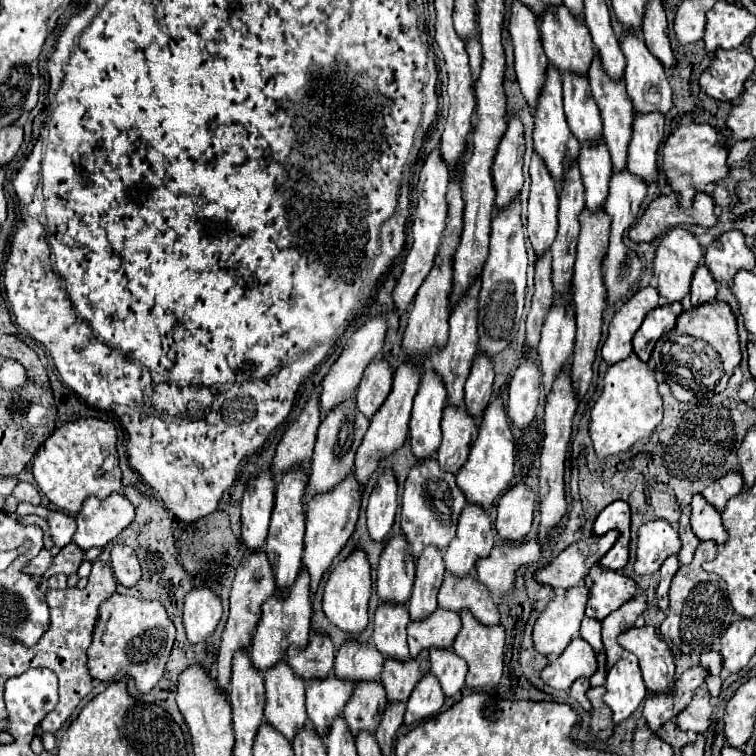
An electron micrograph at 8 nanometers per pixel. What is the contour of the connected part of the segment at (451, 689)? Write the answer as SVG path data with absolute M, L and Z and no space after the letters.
M453 647L447 649L429 649L431 653L431 673L439 679L443 693L447 697L455 695L465 687L465 675L467 675L467 663L455 655Z

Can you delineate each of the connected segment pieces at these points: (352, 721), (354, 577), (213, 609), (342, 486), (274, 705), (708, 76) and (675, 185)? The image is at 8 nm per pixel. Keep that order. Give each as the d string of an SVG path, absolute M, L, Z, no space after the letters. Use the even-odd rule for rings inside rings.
M359 681L343 709L343 717L347 719L353 735L361 729L375 733L385 703L387 699L381 681Z
M355 547L351 555L335 565L331 571L325 593L323 593L323 613L327 619L347 633L361 633L367 627L367 603L371 597L371 567L367 555L361 547Z
M191 589L183 599L183 625L187 631L187 639L191 643L205 641L215 631L221 613L221 601L211 589Z
M353 473L345 477L341 483L337 483L333 489L329 489L327 493L319 493L309 501L303 565L311 575L311 593L317 591L317 585L323 573L329 569L331 561L337 557L337 553L343 549L343 545L351 537L357 523L357 515L359 515L359 505L361 505L361 485Z
M279 661L265 673L265 721L293 741L297 729L307 723L305 681Z
M717 49L713 63L699 77L699 87L717 101L735 101L739 99L739 93L743 91L743 83L747 81L753 69L755 69L755 59L751 57L751 53L739 53L737 49L729 49L729 51Z
M683 125L675 129L663 143L663 171L671 189L679 195L679 205L691 205L695 193L703 191L707 183L715 183L727 177L727 147L723 145L725 137L711 125Z

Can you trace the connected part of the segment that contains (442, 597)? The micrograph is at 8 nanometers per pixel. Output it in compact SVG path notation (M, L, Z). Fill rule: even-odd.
M445 571L441 589L437 593L437 601L439 607L457 613L469 609L475 615L475 619L483 621L483 625L499 623L499 611L497 605L493 603L491 591L473 575L455 577L451 571Z

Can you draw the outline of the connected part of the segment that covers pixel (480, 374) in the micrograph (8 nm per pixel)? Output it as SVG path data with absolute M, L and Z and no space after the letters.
M477 353L471 365L469 379L465 383L465 407L473 417L483 415L483 407L491 399L493 391L493 361L485 353Z

